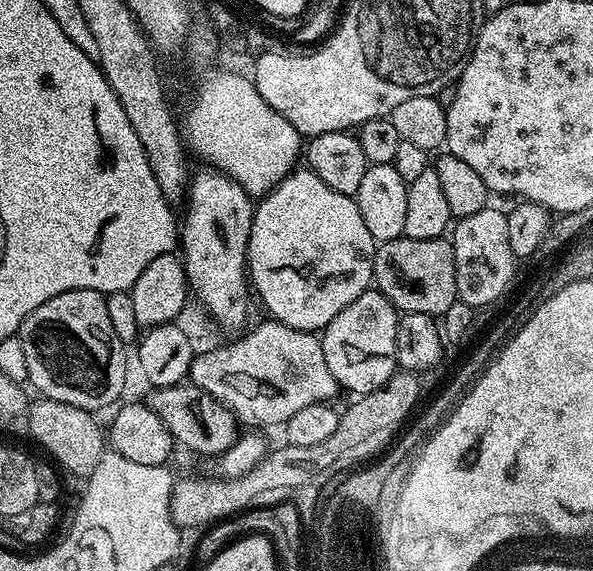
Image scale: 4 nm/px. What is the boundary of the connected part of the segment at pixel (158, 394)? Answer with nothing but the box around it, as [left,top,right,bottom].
[146,382,238,457]

